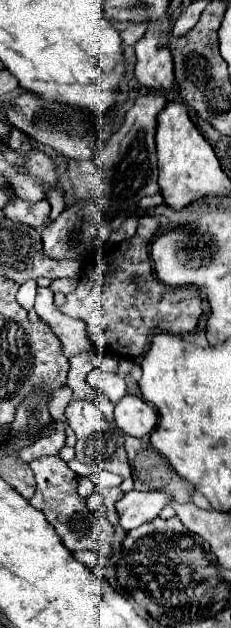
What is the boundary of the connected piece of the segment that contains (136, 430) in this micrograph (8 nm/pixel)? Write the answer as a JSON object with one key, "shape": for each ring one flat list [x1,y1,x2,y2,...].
{"shape":[[127,395,115,405,115,425,131,437,143,437,153,431,157,423,157,411,147,401,135,395]]}

